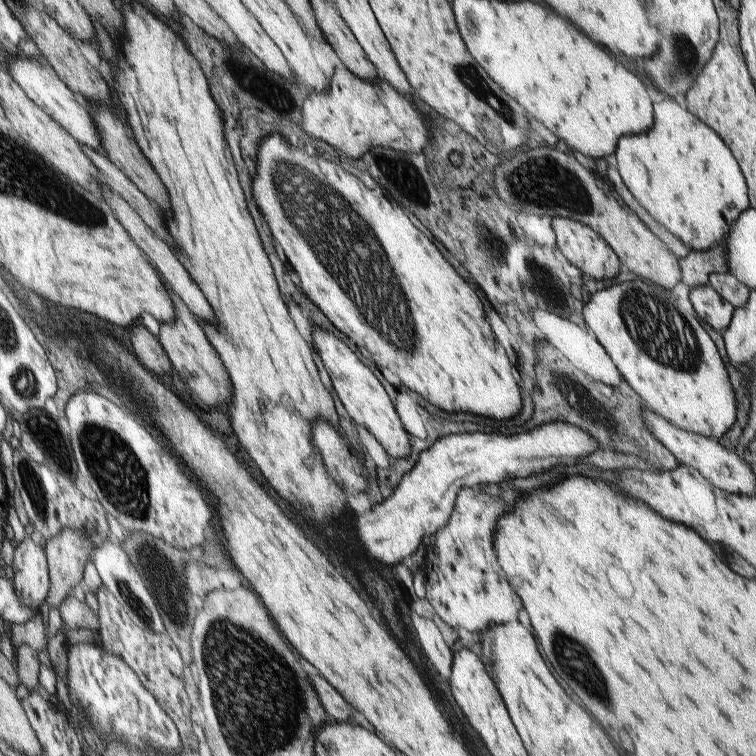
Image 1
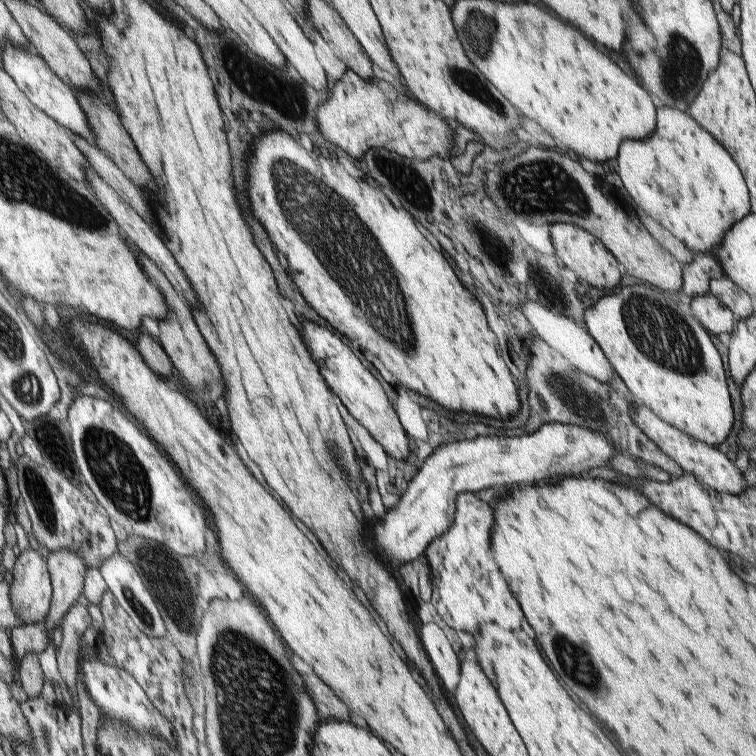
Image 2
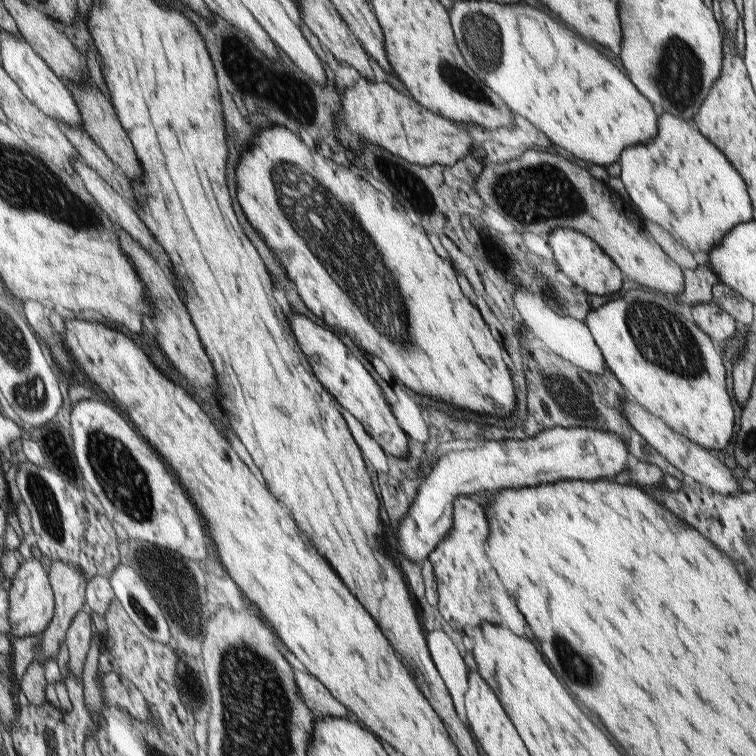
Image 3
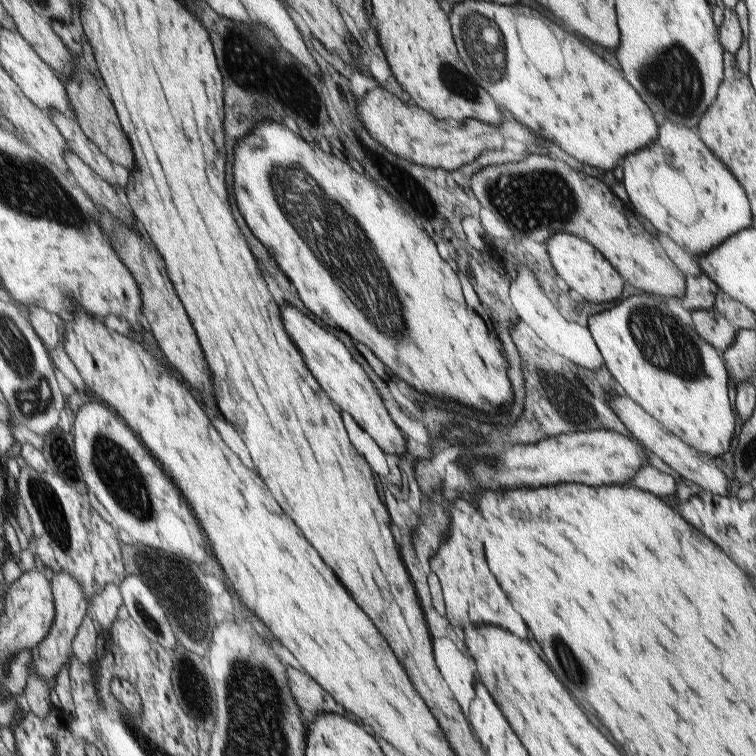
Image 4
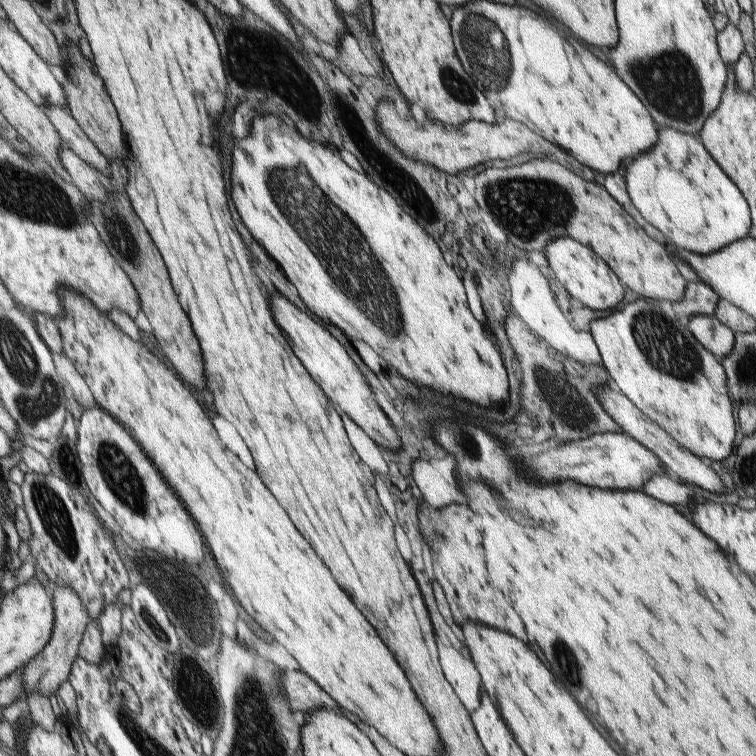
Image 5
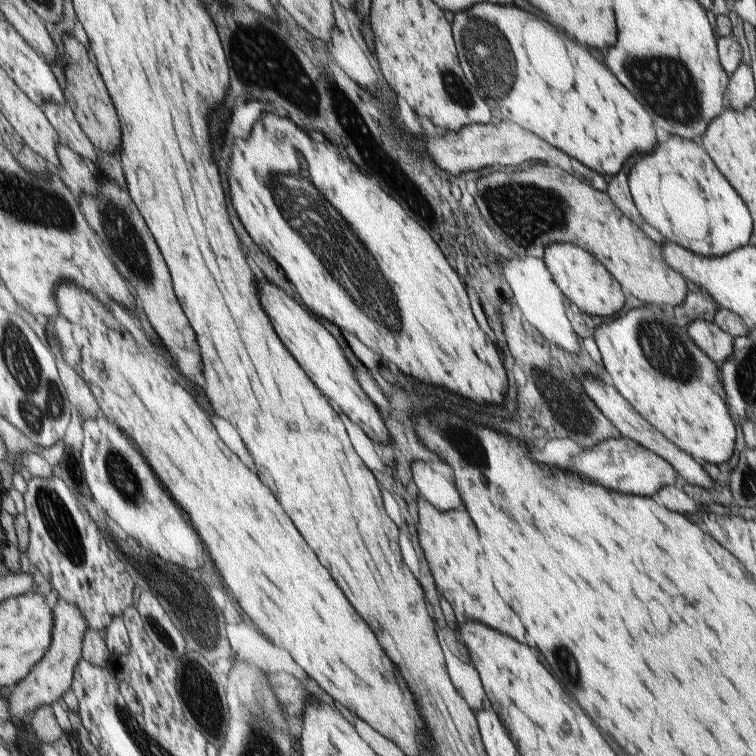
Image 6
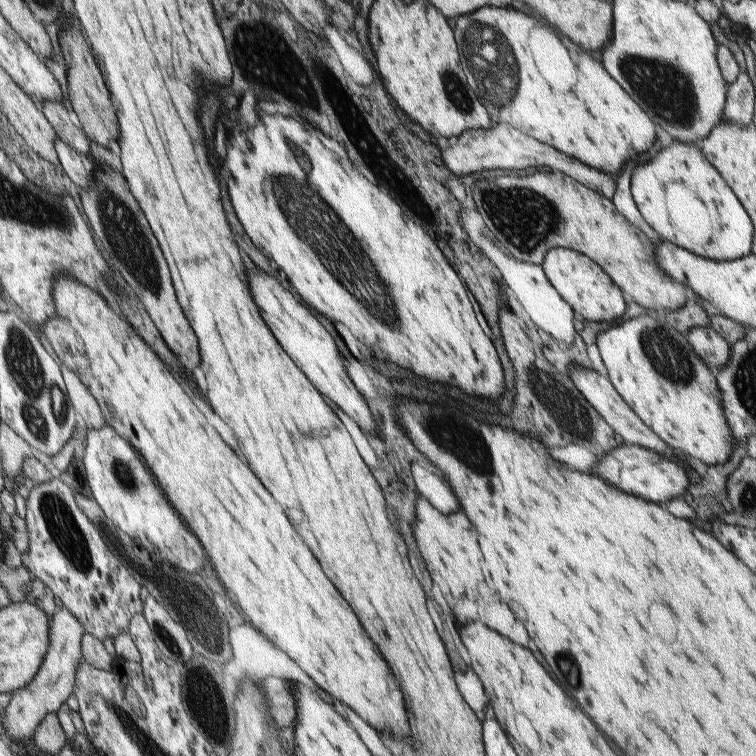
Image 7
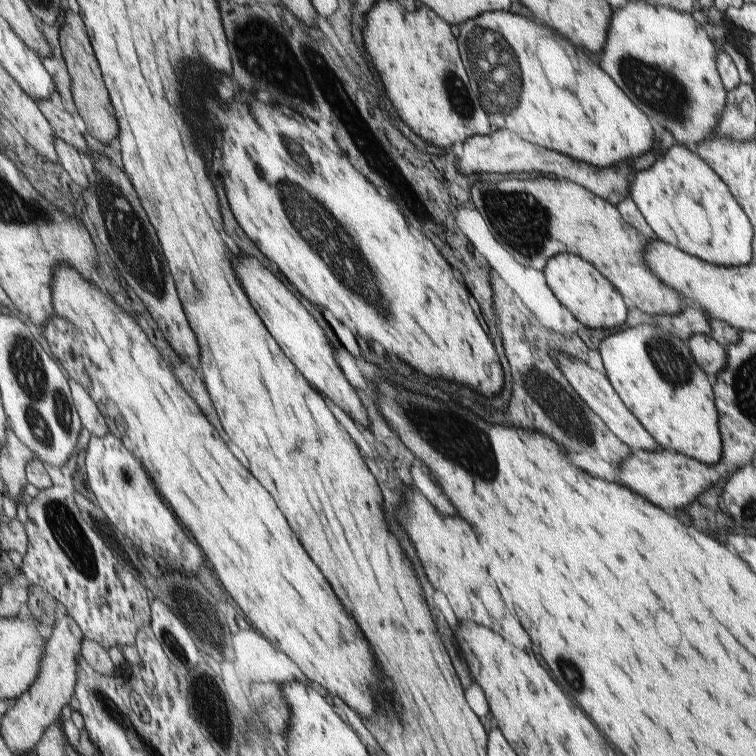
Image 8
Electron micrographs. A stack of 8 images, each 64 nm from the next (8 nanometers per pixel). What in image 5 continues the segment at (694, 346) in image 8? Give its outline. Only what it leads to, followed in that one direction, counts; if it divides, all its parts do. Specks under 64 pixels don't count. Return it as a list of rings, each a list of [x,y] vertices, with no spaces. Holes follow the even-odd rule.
[[[694,315],[687,327],[714,356],[724,358],[732,352],[736,334],[715,315]]]

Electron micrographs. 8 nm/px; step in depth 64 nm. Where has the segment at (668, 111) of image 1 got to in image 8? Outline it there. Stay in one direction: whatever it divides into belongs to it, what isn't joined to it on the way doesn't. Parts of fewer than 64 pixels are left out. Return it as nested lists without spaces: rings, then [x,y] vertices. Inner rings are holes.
[[[670,141],[660,159],[650,168],[636,172],[629,194],[661,241],[719,267],[738,268],[752,262],[753,226],[746,213],[740,208],[730,189],[700,155],[688,152],[688,148],[680,146],[680,143]]]

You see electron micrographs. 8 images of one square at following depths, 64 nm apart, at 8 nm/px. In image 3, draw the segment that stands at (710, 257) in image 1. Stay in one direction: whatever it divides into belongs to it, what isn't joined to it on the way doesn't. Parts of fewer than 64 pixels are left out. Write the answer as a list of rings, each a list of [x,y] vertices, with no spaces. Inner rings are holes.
[[[708,264],[695,270],[684,270],[685,290],[677,300],[683,305],[694,306],[698,303],[710,303],[713,300],[713,286],[719,282],[715,272]]]

